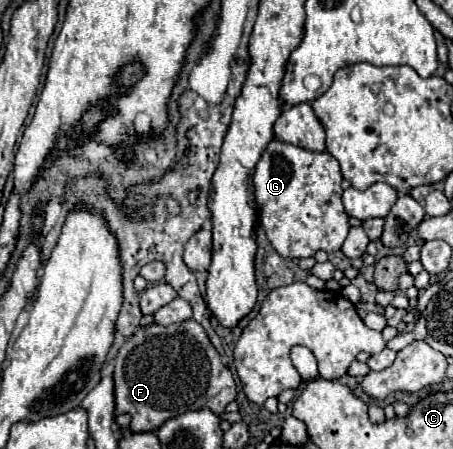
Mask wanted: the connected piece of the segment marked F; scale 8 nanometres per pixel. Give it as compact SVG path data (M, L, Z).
M193 319L183 323L173 323L169 327L161 327L161 325L139 327L119 349L115 357L113 377L115 377L117 413L131 413L133 417L129 427L131 431L155 431L167 419L199 407L211 407L215 413L223 413L225 405L237 397L237 387L231 377L231 371L223 365L219 353L211 345L203 327Z

